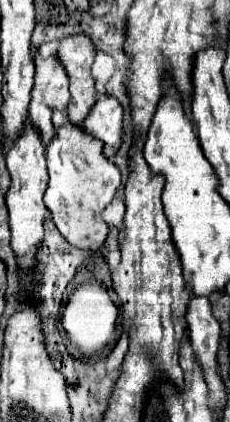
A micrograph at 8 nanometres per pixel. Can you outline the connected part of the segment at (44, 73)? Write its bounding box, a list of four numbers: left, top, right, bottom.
[30,55,70,143]

